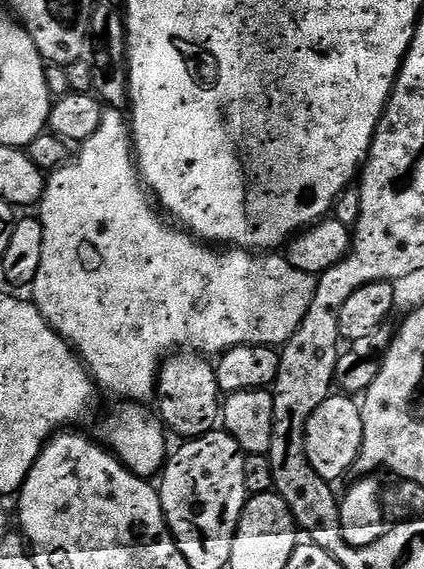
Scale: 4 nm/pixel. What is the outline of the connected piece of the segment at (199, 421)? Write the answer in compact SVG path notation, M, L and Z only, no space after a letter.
M173 353L162 362L161 370L157 373L157 389L155 392L155 404L157 403L156 414L160 422L164 424L170 432L174 431L177 435L182 435L182 440L198 439L199 436L214 430L219 423L219 400L223 392L217 384L217 373L214 364L205 357L193 357L188 359L188 354Z

